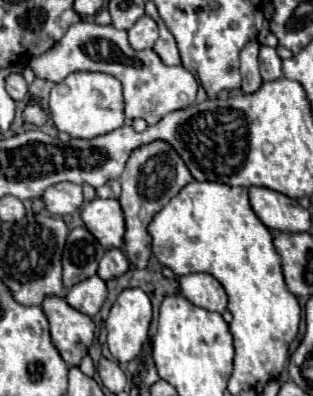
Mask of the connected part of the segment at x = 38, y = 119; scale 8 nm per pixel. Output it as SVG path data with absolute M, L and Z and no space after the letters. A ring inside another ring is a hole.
M32 98L30 100L30 104L28 104L28 108L24 110L24 120L28 120L28 122L32 122L32 124L36 124L36 126L40 126L40 124L44 124L44 120L46 120L46 112L36 104L36 100Z

